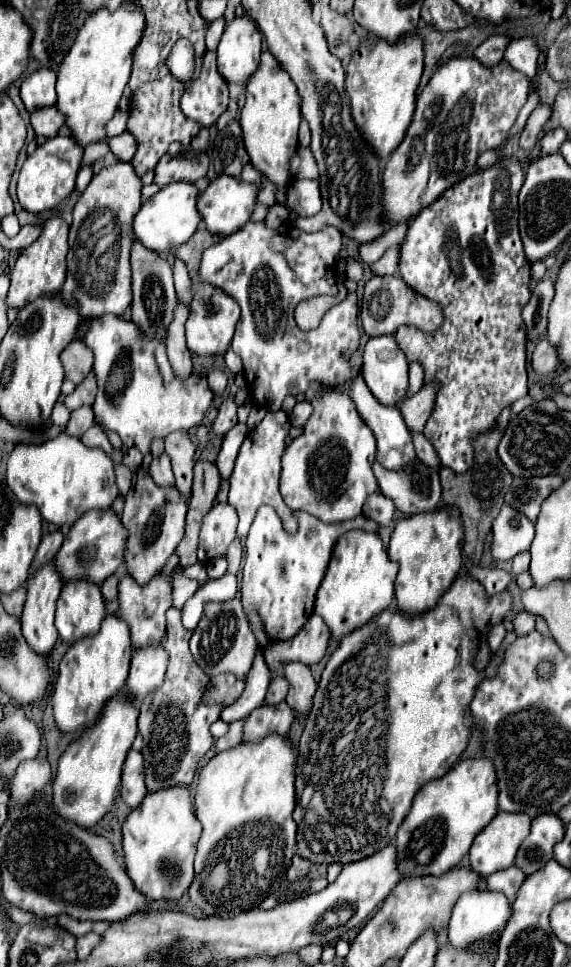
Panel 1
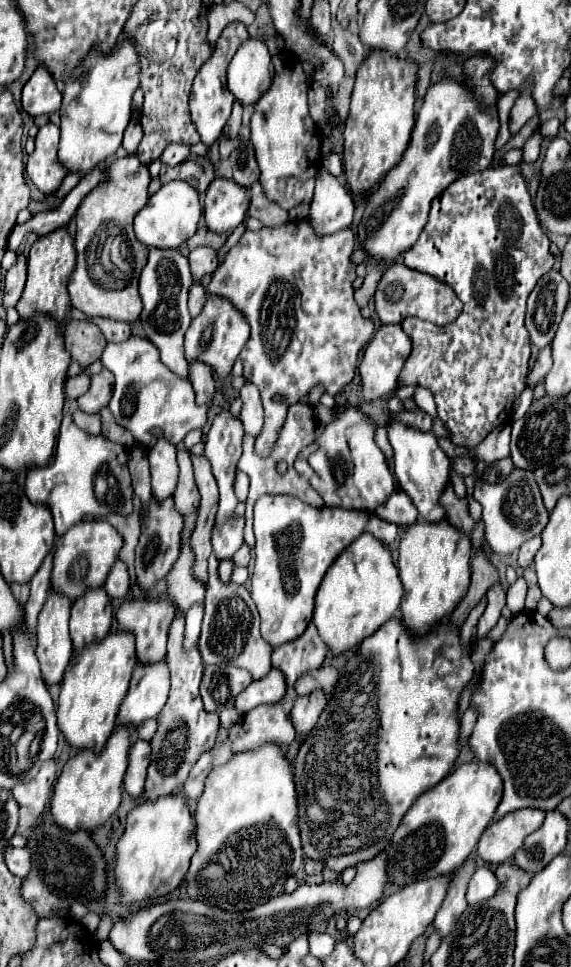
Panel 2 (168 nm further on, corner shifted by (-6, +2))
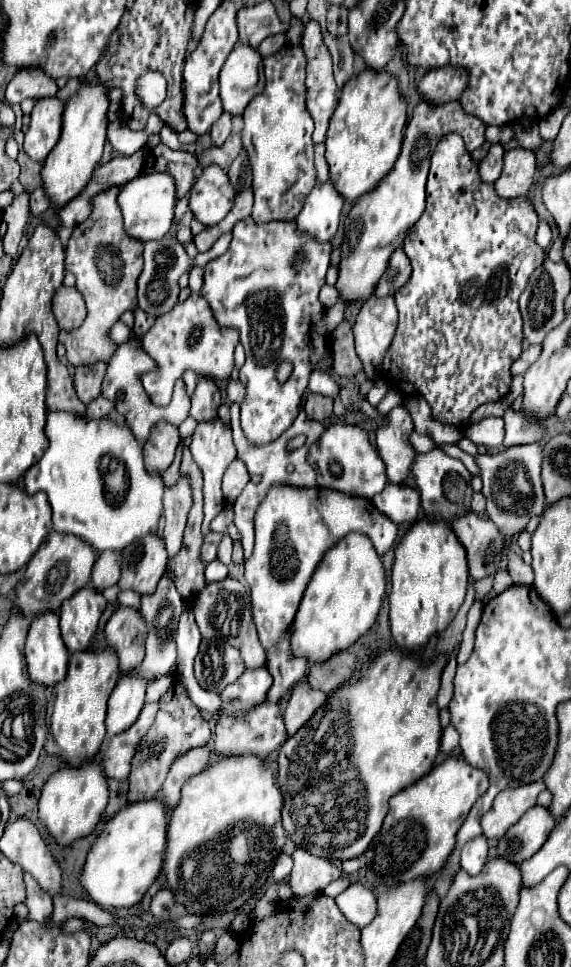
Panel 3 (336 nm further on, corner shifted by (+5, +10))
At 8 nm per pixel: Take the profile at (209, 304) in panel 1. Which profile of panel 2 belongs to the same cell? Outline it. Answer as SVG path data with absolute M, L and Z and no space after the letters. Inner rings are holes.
M207 293L203 311L191 321L191 327L185 333L185 357L187 361L203 361L209 367L213 367L221 377L227 377L247 339L249 339L249 323L247 319L243 319L241 311L231 307L229 299Z

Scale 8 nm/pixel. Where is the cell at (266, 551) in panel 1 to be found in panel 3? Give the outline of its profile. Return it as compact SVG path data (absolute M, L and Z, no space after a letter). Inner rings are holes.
M272 487L256 509L254 523L256 545L252 557L244 561L244 577L250 585L252 615L264 649L276 647L276 643L280 643L280 639L288 633L306 583L332 545L336 545L348 533L358 531L370 537L378 555L384 555L394 547L394 541L398 537L398 525L392 523L392 519L388 519L384 513L376 511L370 499L350 497L324 487Z

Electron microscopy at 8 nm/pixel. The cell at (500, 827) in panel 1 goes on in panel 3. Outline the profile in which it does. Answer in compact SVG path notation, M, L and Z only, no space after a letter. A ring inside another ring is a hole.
M544 781L502 791L488 813L482 815L482 833L488 839L500 839L530 807L536 805L538 793L546 789Z

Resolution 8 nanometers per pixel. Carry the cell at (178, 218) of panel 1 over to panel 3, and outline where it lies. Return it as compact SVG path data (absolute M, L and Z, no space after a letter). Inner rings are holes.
M142 173L136 179L132 179L132 183L120 187L118 205L124 217L124 231L128 237L134 237L142 243L160 239L168 233L174 221L174 209L176 209L174 179L168 173Z

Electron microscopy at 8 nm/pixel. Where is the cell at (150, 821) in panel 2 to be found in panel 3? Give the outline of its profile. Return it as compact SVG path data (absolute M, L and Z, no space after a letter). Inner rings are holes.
M160 799L138 801L120 809L116 817L106 823L104 831L88 851L80 875L80 883L88 897L106 909L136 905L162 869L166 827L166 809Z

